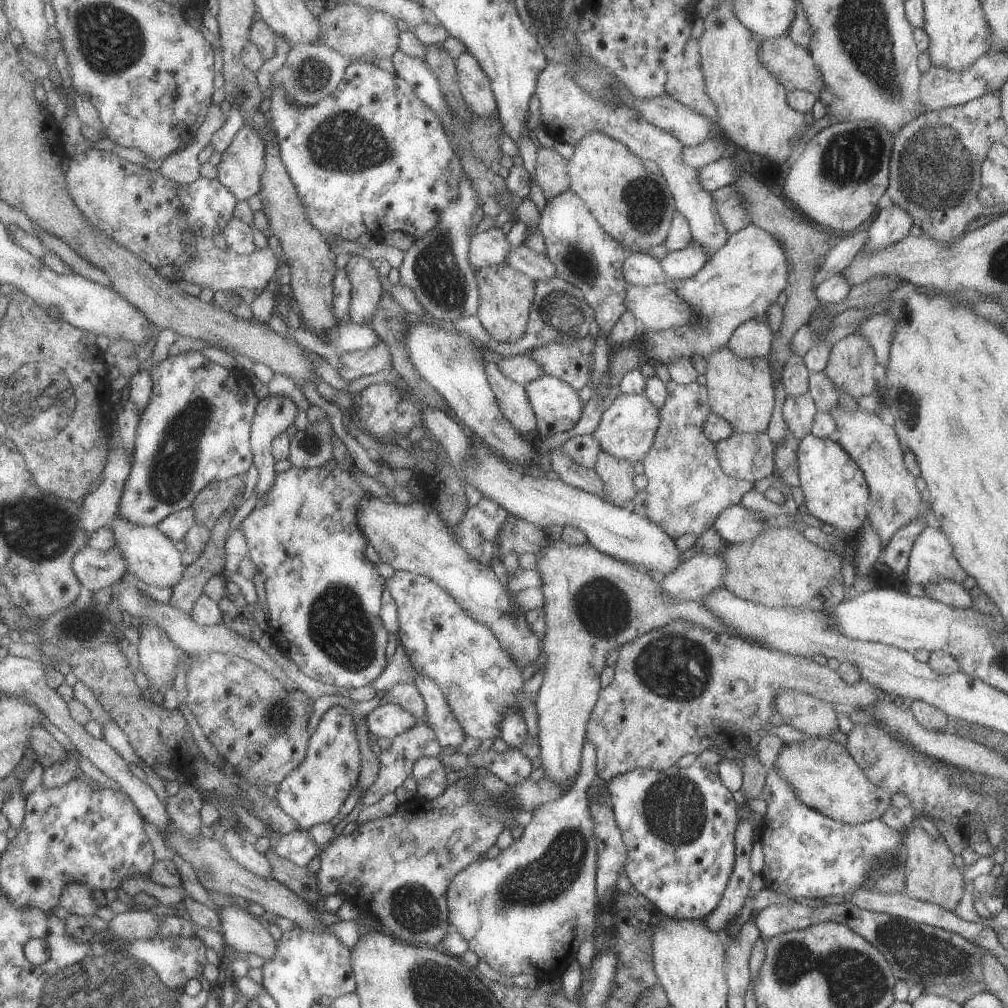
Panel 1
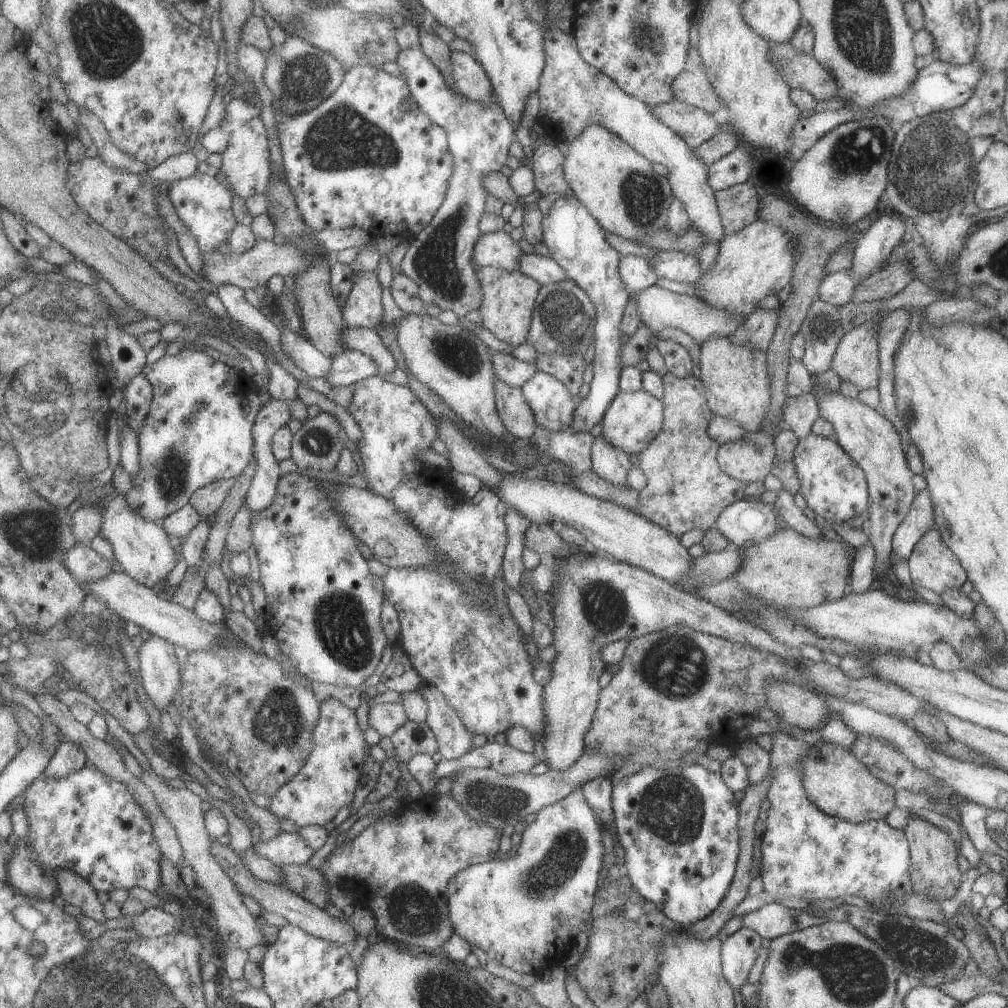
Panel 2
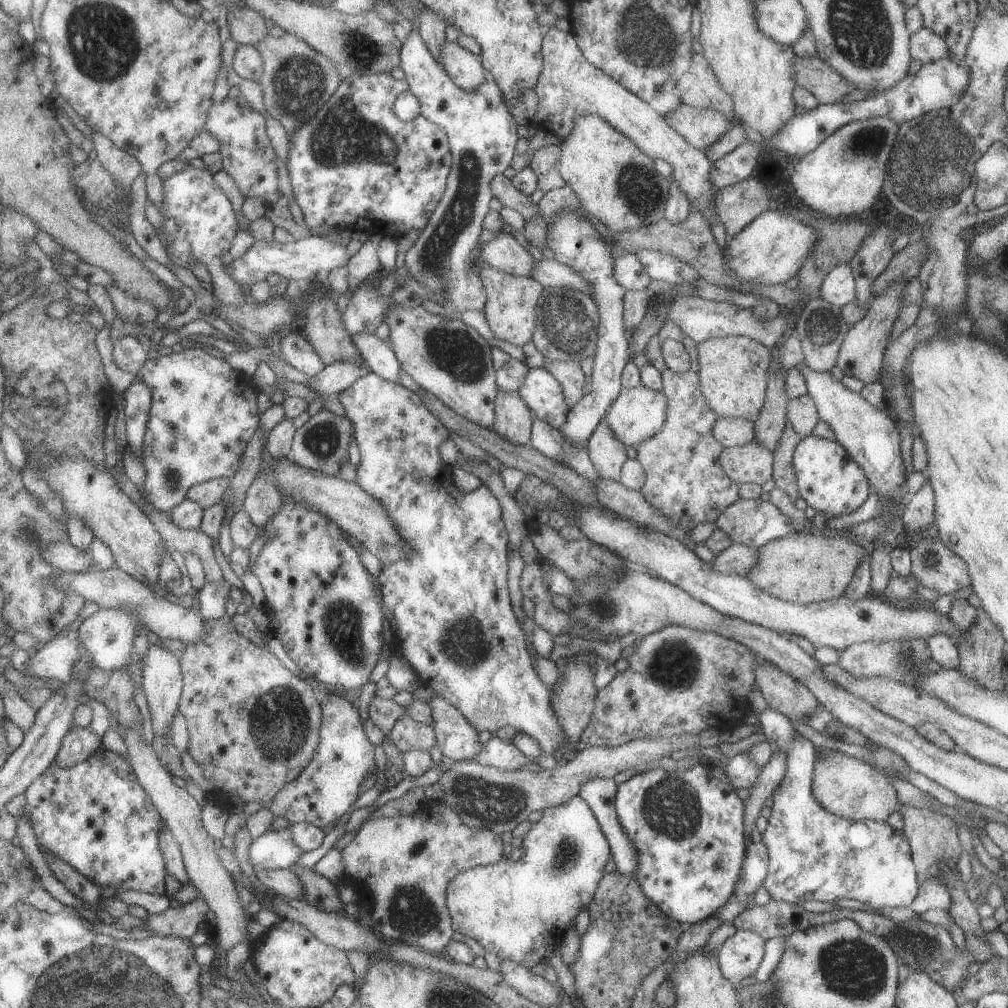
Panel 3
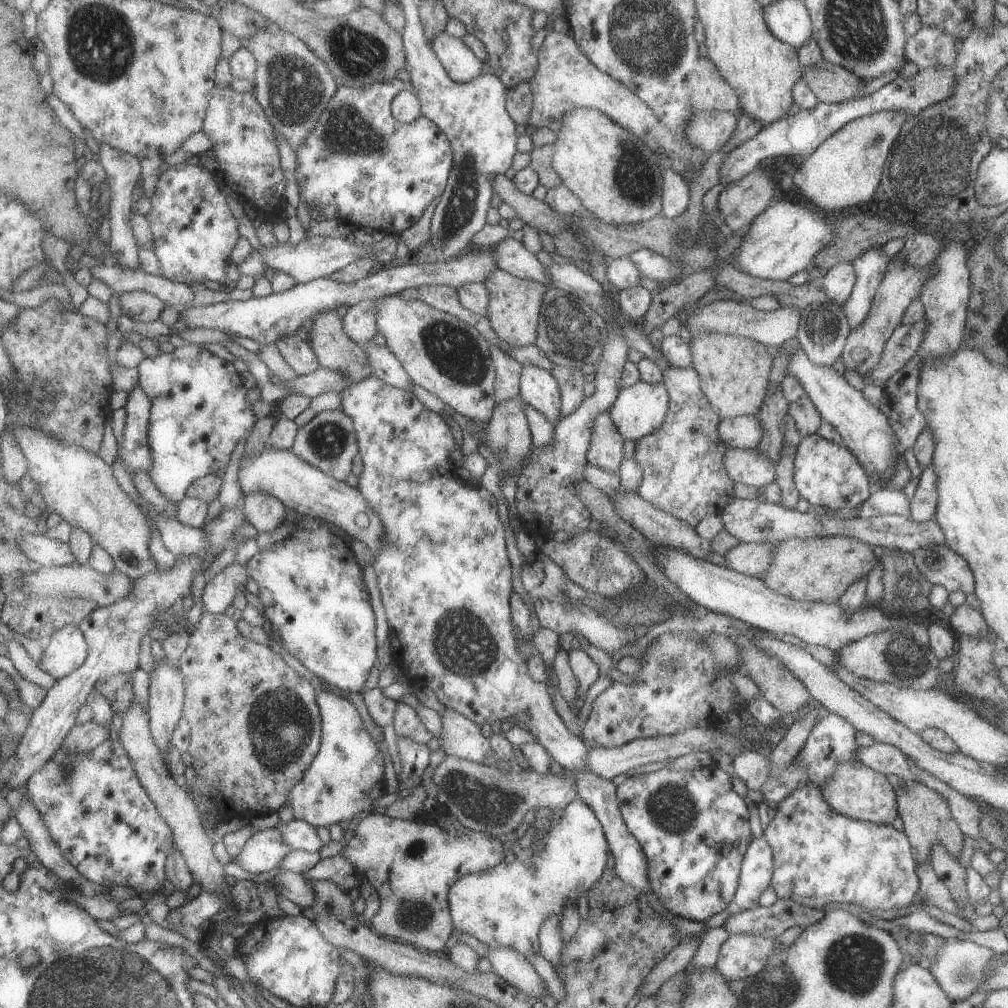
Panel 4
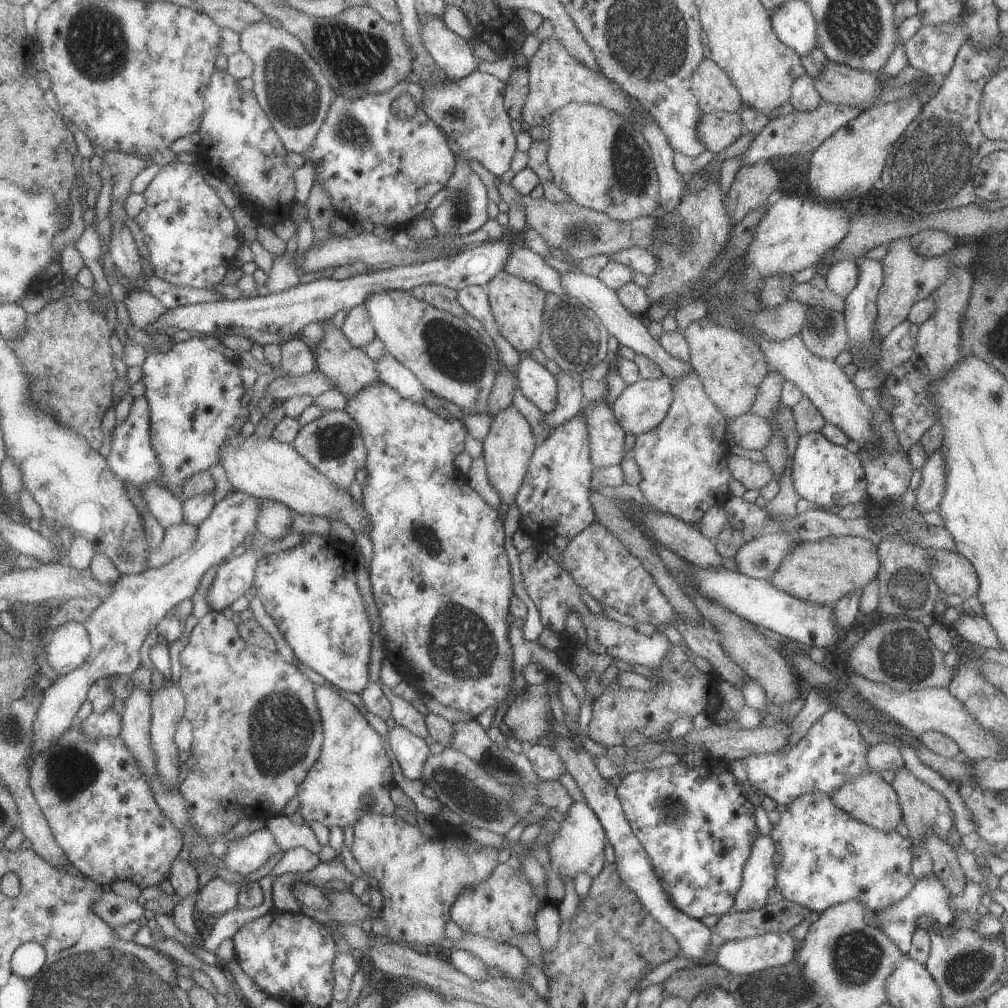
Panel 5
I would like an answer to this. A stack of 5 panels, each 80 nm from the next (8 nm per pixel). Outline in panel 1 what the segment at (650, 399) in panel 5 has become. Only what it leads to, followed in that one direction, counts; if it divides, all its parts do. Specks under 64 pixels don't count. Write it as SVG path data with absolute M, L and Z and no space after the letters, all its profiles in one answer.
M619 392L611 402L607 403L591 436L603 452L613 458L628 460L634 464L637 460L642 460L654 441L654 434L660 421L658 410L644 395L626 395Z

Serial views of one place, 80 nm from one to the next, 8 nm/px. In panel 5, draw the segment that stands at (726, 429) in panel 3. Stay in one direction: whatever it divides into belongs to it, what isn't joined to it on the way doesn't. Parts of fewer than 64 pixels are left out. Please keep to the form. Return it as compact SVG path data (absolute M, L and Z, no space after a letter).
M751 413L727 420L726 428L736 445L745 450L762 451L771 438L769 419Z

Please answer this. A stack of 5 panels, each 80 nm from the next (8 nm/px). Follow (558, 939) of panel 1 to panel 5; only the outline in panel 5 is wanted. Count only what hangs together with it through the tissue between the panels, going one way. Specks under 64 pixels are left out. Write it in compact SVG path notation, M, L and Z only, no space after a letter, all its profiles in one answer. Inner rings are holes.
M572 802L561 820L559 829L553 834L553 842L549 842L549 866L557 877L573 878L577 872L585 872L591 879L595 878L604 866L604 848L606 837L597 816L585 803ZM504 864L497 865L487 880L471 886L467 890L461 890L457 894L450 909L450 920L468 934L508 944L515 935L533 934L536 928L533 920L535 912L545 902L550 901L547 898L543 901L537 900L526 877L507 868Z

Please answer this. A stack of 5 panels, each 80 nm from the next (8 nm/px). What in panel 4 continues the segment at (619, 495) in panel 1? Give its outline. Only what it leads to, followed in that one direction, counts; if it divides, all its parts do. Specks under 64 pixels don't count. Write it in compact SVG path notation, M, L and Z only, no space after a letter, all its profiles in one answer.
M609 411L600 412L593 423L586 462L601 470L617 473L624 459L623 440L609 418Z

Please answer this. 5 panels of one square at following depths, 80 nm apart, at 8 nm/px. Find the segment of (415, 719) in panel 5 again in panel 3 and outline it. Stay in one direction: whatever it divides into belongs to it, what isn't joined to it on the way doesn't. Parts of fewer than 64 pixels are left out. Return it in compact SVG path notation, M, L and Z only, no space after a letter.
M407 712L391 727L388 738L402 753L411 749L429 751L436 746L434 730L429 725L415 722Z

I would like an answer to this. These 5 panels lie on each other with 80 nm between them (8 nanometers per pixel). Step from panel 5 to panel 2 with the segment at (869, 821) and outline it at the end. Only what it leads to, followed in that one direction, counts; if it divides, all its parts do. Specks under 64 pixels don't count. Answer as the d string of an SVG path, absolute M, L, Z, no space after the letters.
M823 741L811 745L800 766L800 779L807 800L823 814L850 822L881 820L895 806L891 786L872 777L853 753L841 745Z

